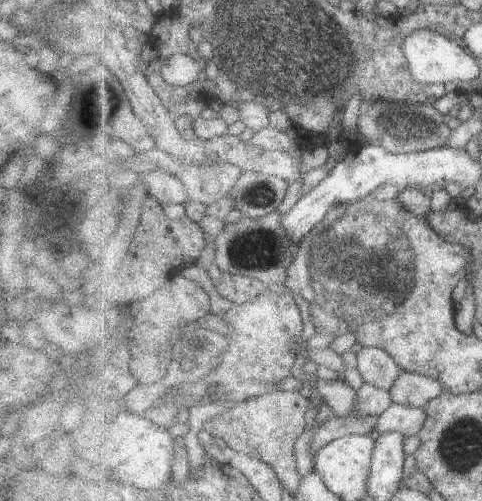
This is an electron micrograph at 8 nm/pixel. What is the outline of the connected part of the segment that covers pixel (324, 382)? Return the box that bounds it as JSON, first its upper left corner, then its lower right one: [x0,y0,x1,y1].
[313,377,359,417]

